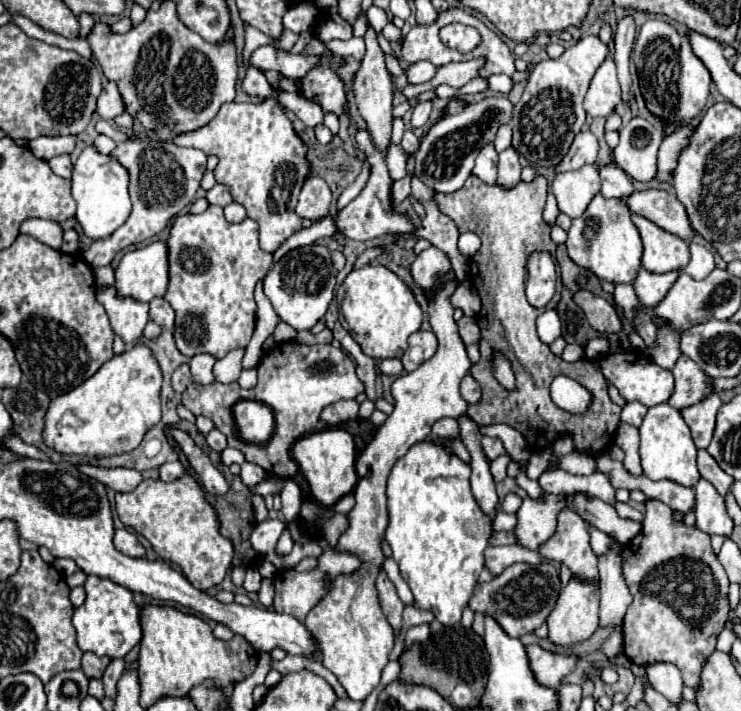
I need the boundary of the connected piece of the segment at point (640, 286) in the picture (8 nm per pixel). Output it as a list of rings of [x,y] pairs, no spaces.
[[[640,268],[632,286],[634,286],[634,292],[636,292],[640,304],[654,308],[654,304],[658,304],[666,296],[666,292],[672,288],[676,278],[678,278],[678,272],[654,274],[654,272]]]

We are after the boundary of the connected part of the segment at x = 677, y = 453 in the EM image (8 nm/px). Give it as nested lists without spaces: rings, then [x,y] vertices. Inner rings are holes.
[[[658,404],[648,408],[648,414],[640,426],[640,462],[642,472],[650,480],[672,480],[680,486],[694,488],[700,480],[696,468],[696,448],[690,436],[688,424],[682,420],[680,410],[670,404]]]

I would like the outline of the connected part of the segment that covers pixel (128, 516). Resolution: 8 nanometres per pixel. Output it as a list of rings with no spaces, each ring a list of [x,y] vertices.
[[[192,476],[182,480],[162,482],[144,480],[132,492],[118,492],[115,509],[124,526],[142,534],[156,550],[156,554],[172,564],[178,564],[184,576],[202,590],[220,584],[232,564],[232,544],[220,534],[220,520],[212,504],[208,504],[204,490]]]

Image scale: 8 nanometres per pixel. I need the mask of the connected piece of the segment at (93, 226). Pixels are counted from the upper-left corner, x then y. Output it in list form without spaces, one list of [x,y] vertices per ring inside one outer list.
[[[88,146],[76,160],[72,170],[72,198],[76,200],[76,222],[90,240],[108,238],[130,216],[132,202],[128,196],[128,176],[112,156],[98,154]]]

